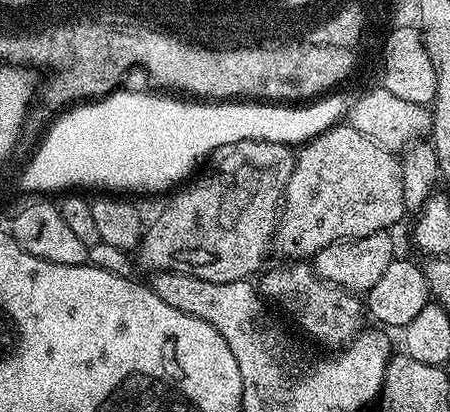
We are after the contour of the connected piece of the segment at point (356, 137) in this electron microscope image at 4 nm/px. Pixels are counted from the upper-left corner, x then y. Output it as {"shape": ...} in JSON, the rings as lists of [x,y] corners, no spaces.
{"shape":[[[349,124],[323,129],[297,151],[273,249],[286,257],[283,259],[306,260],[333,242],[389,231],[408,214],[401,178],[401,161],[395,151],[368,140]]]}

